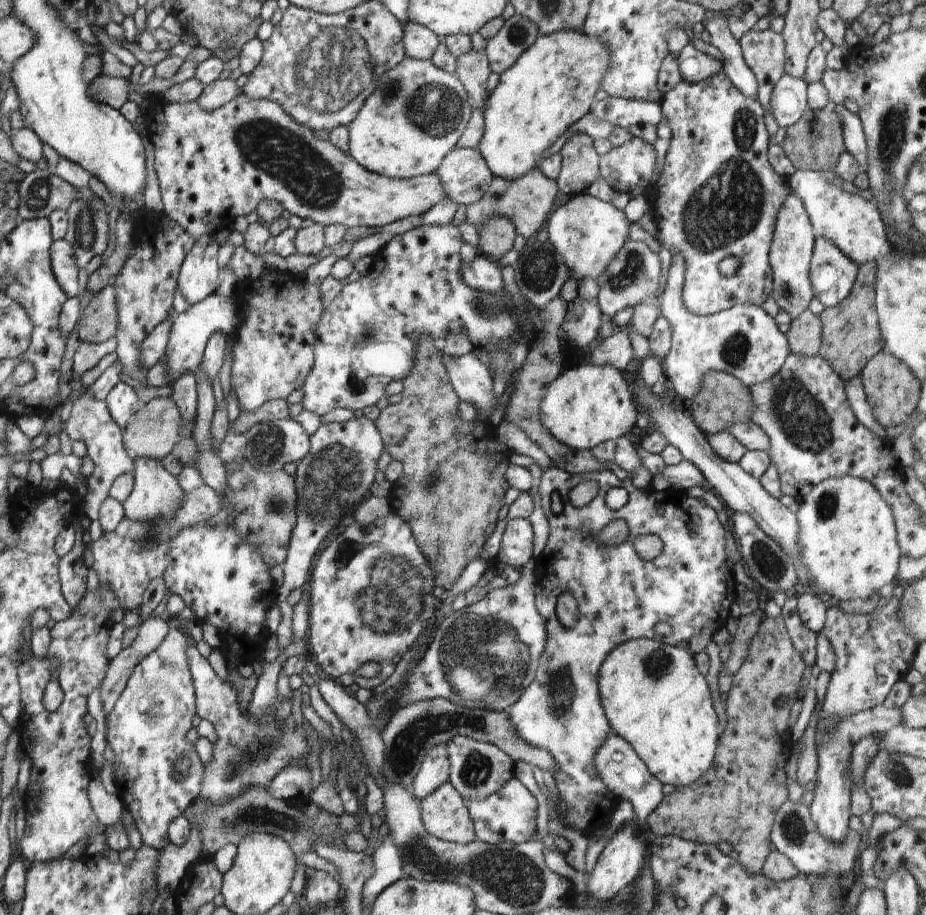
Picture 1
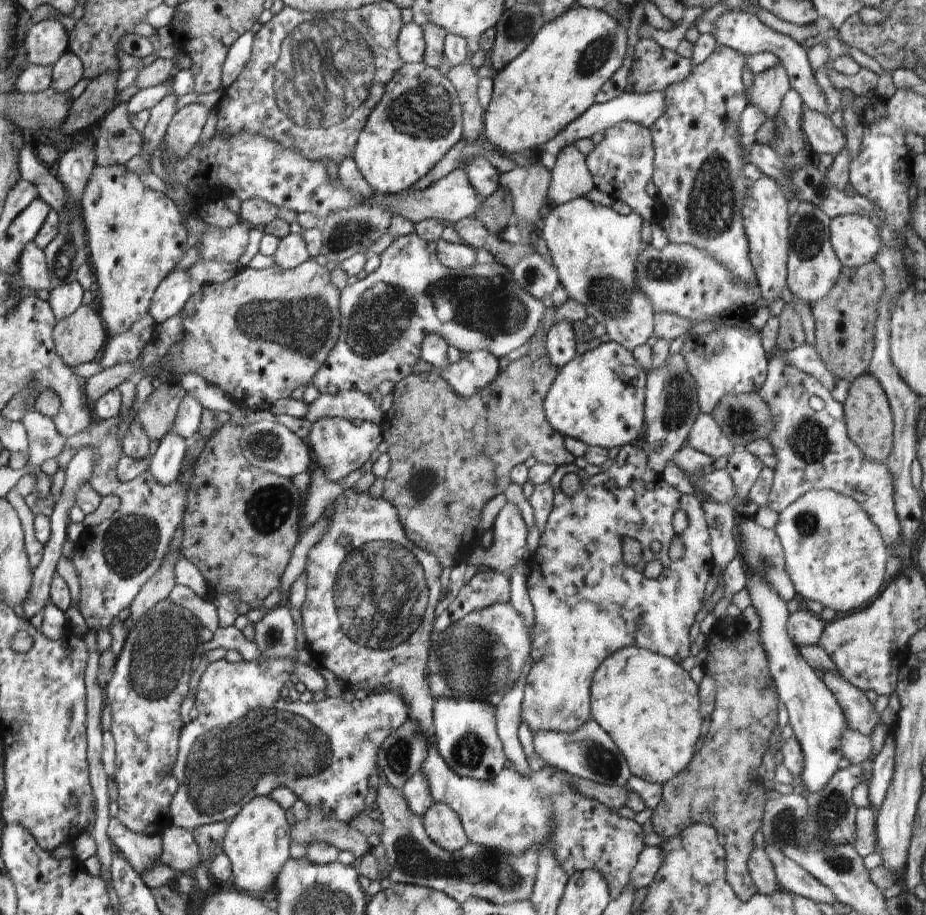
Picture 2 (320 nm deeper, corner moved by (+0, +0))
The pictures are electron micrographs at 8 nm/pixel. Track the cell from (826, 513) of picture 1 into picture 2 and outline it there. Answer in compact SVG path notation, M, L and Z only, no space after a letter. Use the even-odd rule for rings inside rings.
M830 489L809 490L780 512L774 532L783 548L786 572L790 575L796 594L805 601L816 600L823 608L832 608L838 614L851 613L880 594L886 580L889 550L884 546L878 527L853 498Z

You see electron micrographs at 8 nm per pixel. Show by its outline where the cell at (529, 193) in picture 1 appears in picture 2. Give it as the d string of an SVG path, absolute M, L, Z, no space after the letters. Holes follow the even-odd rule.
M540 160L532 161L528 166L517 166L499 176L499 186L512 193L515 201L514 219L541 224L540 208L547 196L551 172Z

